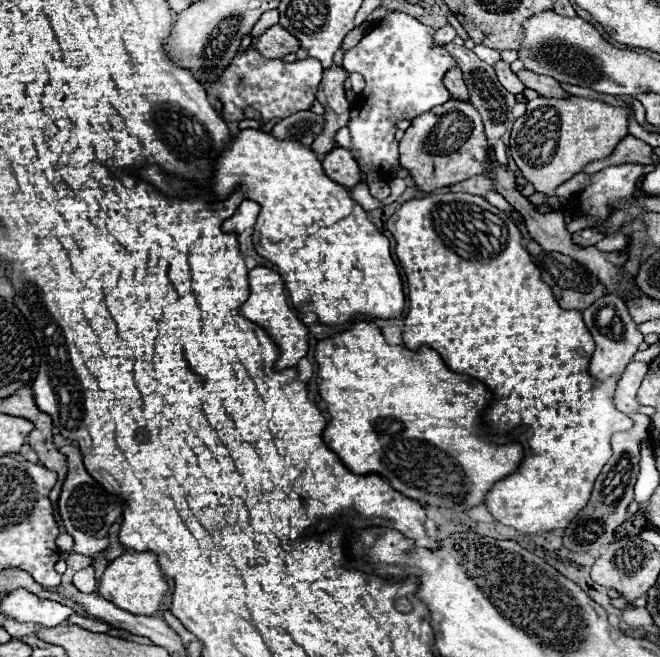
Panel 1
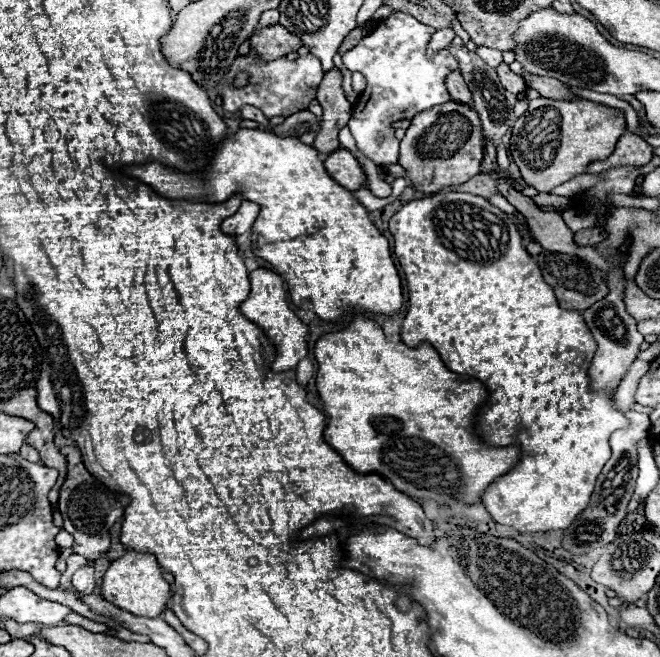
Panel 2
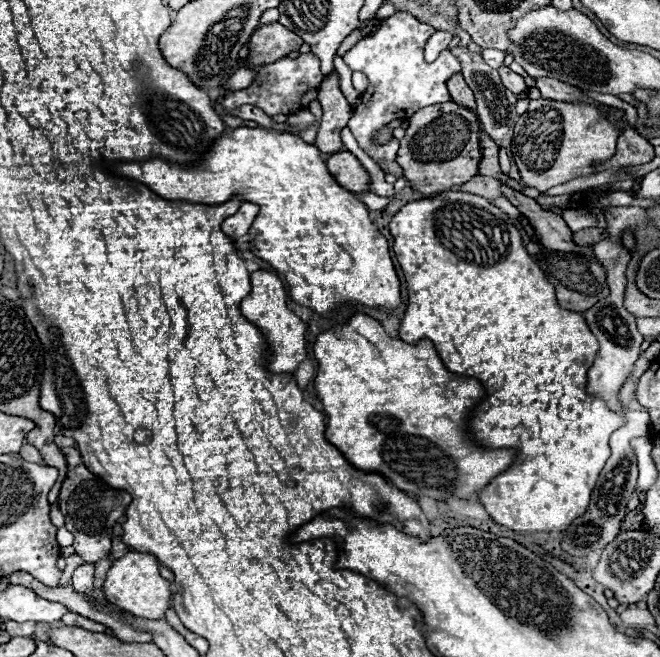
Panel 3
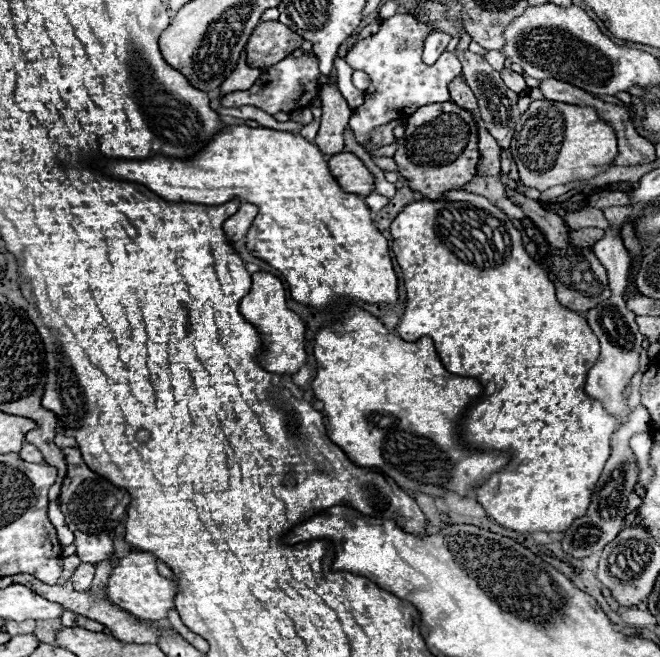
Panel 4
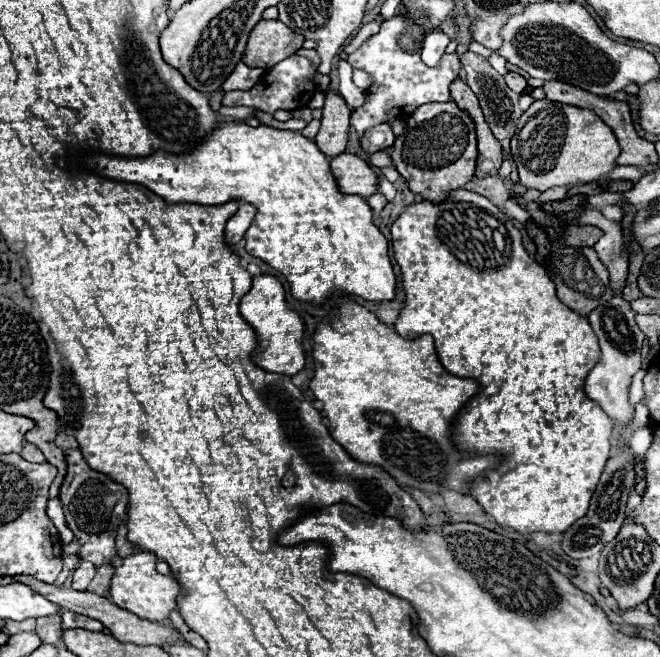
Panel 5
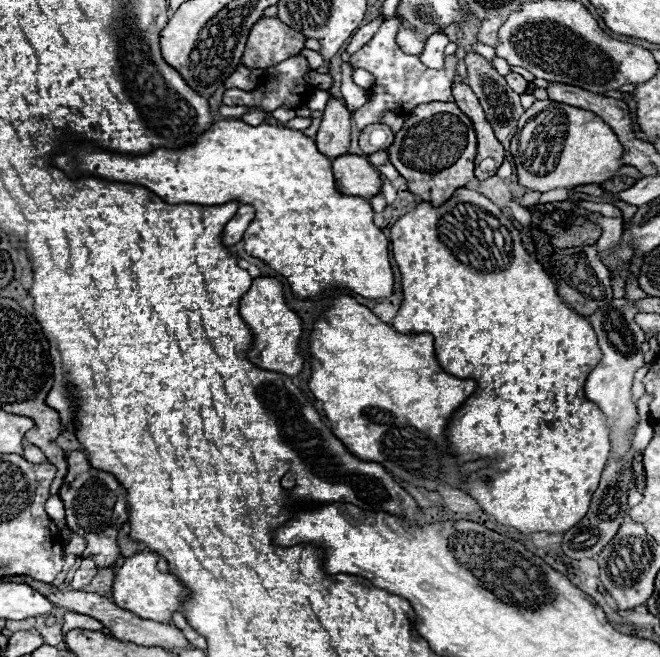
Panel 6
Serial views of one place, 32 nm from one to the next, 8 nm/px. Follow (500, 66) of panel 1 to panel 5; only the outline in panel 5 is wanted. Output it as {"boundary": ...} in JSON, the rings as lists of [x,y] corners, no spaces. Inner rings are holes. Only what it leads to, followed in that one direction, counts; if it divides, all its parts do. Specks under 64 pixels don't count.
{"boundary":[[[508,72],[508,74],[504,76],[504,80],[506,80],[506,84],[508,84],[514,92],[518,92],[518,94],[522,94],[522,92],[528,88],[528,82],[526,82],[520,74],[516,74],[516,72]]]}

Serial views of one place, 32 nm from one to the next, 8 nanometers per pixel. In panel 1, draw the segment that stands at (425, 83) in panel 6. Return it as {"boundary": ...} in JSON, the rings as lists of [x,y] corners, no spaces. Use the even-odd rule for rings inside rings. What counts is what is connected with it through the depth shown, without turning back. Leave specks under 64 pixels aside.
{"boundary":[[[390,12],[344,54],[344,70],[360,72],[366,80],[366,88],[352,102],[348,122],[354,146],[352,154],[358,160],[362,174],[366,174],[370,164],[382,174],[390,174],[390,168],[398,166],[398,142],[394,138],[396,124],[400,120],[412,120],[450,100],[442,78],[456,66],[456,60],[444,48],[432,48],[434,32],[434,28],[418,22],[410,14]]]}

